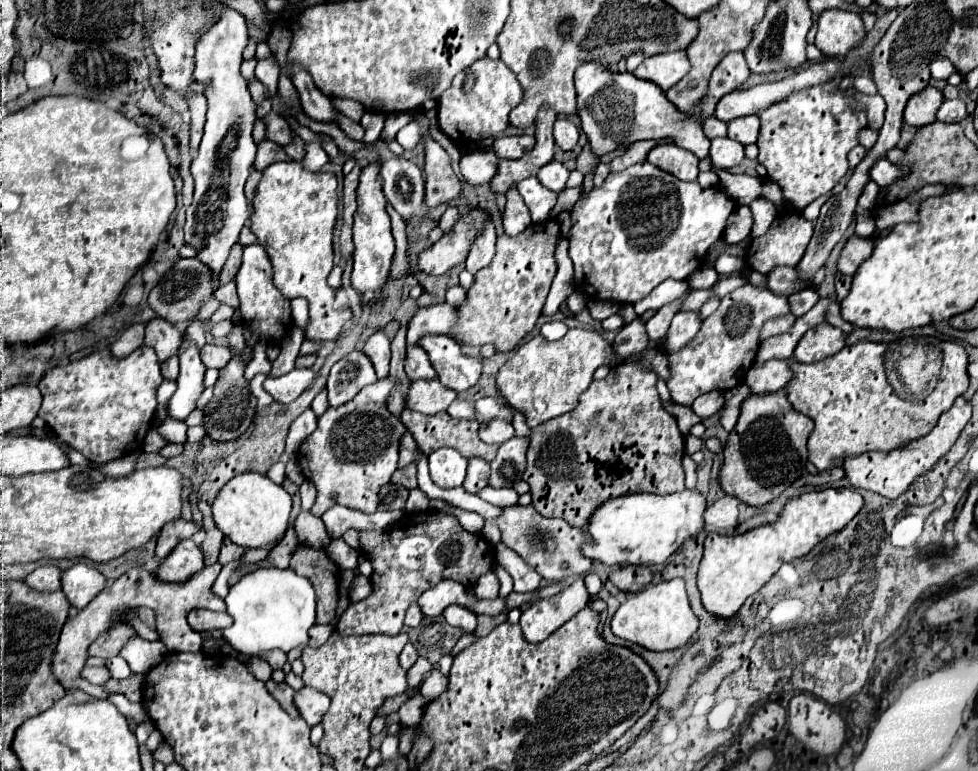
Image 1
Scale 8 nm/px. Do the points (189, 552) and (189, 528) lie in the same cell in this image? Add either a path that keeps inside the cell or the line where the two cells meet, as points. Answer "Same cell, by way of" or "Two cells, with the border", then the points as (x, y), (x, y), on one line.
Two cells, with the border (159, 561), (165, 559), (165, 557), (169, 555), (169, 553), (171, 553), (171, 551), (173, 551), (173, 549), (181, 541), (192, 539)

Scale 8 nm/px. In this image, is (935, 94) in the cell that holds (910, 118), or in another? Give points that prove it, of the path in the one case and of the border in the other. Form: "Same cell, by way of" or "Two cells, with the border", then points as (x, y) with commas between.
Same cell, by way of (925, 109)

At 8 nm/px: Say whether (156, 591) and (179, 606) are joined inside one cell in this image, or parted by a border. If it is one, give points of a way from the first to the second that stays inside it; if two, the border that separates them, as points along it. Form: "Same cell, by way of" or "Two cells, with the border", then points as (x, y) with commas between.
Same cell, by way of (169, 593)

